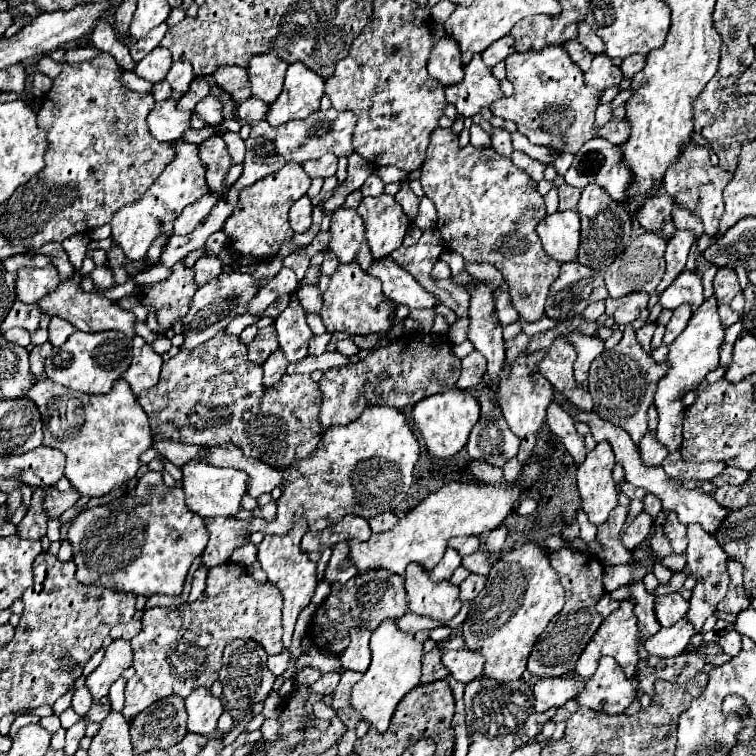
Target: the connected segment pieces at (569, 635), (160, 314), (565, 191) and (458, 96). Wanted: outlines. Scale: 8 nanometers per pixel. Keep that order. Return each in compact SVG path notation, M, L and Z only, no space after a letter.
M567 546L559 548L555 552L549 552L549 560L551 566L555 568L555 572L561 576L561 584L565 588L567 602L565 602L563 610L549 622L545 632L539 636L539 640L533 646L533 652L529 656L527 670L539 678L573 674L575 662L579 660L587 642L591 640L591 636L603 622L603 616L595 610L595 604L605 594L601 560L589 552L579 552L579 550L572 550Z
M181 260L171 268L171 276L167 280L145 284L141 288L141 304L155 312L157 322L163 330L169 330L189 312L191 298L197 292L193 276L193 268L187 268Z
M563 184L557 188L559 192L559 210L575 210L577 208L577 202L579 202L579 196L581 196L581 190L579 188L573 188L569 184Z
M481 54L473 56L473 60L465 66L465 78L459 84L447 86L445 94L447 102L453 104L457 112L465 118L479 114L481 108L491 106L495 100L503 96L499 80L483 64Z

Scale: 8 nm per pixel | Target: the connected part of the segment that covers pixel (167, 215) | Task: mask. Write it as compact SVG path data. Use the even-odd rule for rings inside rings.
M179 140L179 142L175 142L175 150L177 150L177 158L161 172L161 176L145 192L145 196L135 204L121 208L111 220L111 228L113 228L111 238L123 248L125 256L133 262L145 258L147 248L151 246L151 242L157 236L171 232L175 218L183 212L185 206L193 204L197 198L201 198L209 192L209 186L205 180L205 164L201 164L201 160L199 160L197 146L185 144Z

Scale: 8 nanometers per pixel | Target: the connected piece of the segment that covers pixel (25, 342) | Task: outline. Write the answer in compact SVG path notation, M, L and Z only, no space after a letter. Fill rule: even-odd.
M11 328L3 336L5 336L5 340L9 340L9 342L13 342L17 346L23 346L23 348L27 348L31 344L31 334L25 332L23 328Z

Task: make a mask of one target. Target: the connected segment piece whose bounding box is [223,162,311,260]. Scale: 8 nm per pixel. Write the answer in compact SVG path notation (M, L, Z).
M289 162L269 178L261 178L253 186L243 188L233 214L223 224L223 232L229 234L233 250L237 250L241 256L259 256L265 260L273 258L281 244L293 240L295 232L289 226L287 212L295 200L307 194L309 184L311 178L305 176L303 166Z

